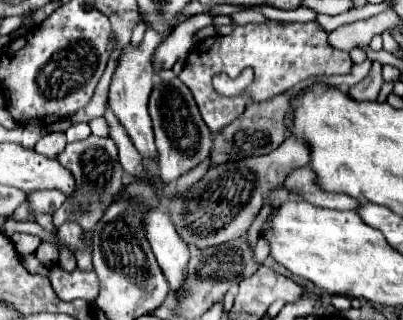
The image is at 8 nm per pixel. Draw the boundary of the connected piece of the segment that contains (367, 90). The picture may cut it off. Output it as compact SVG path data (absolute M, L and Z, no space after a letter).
M374 62L370 74L362 82L358 82L356 86L352 86L348 90L348 96L354 98L354 100L358 100L358 102L362 102L362 100L376 100L376 96L380 92L380 86L384 84L380 72L382 72L382 64Z

